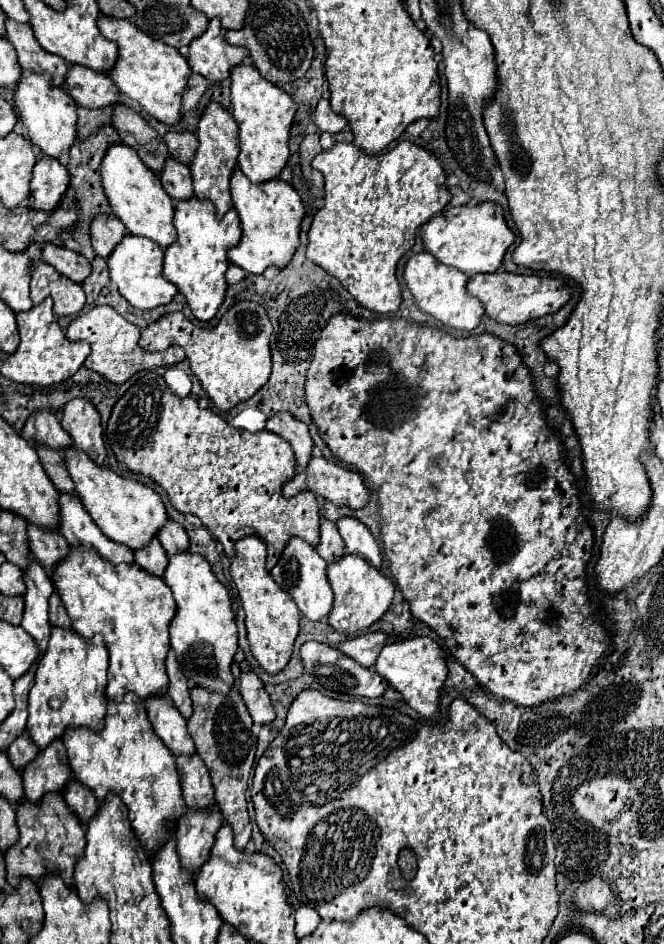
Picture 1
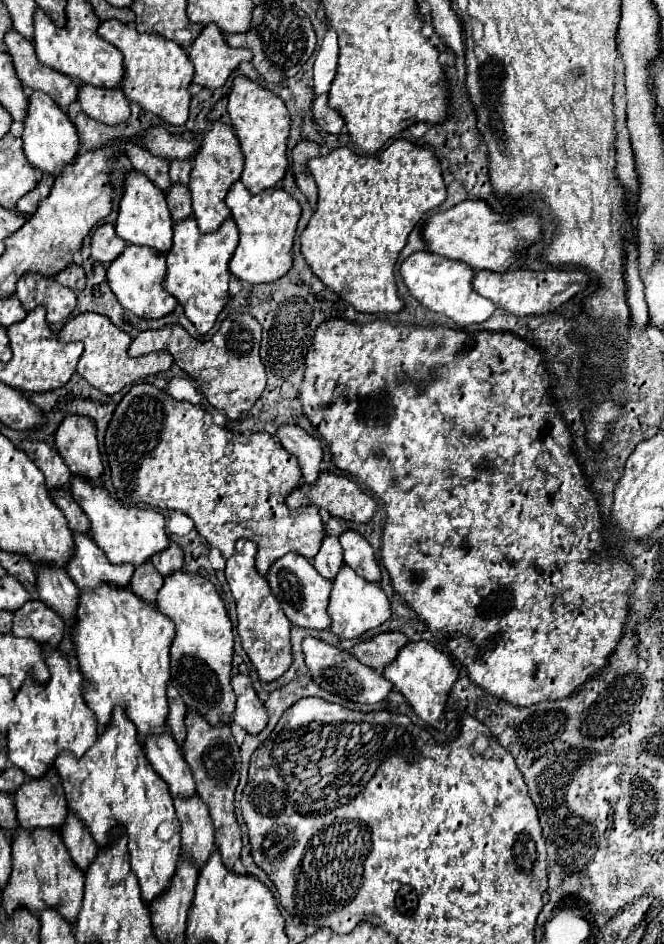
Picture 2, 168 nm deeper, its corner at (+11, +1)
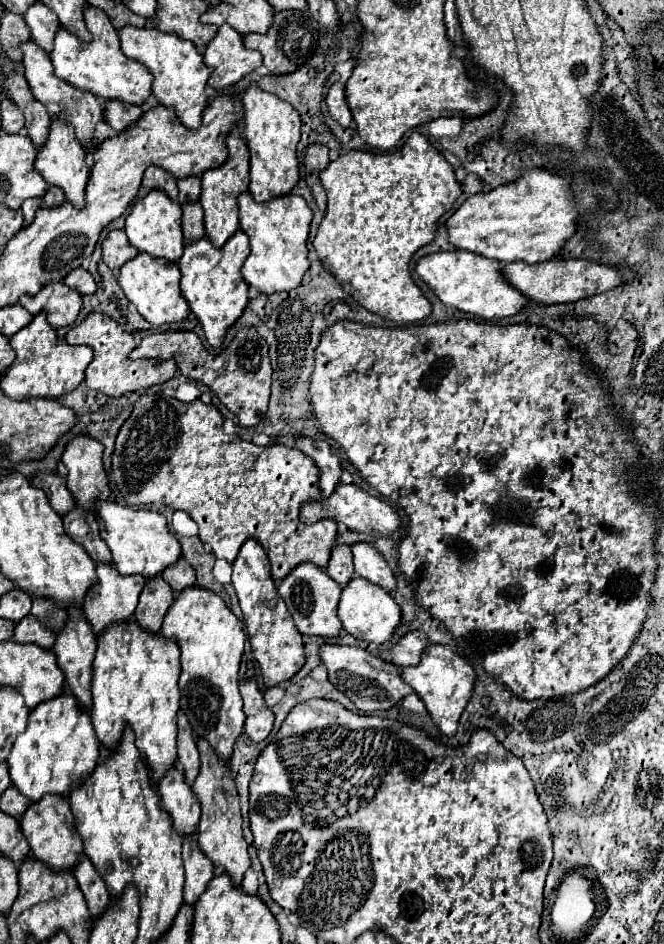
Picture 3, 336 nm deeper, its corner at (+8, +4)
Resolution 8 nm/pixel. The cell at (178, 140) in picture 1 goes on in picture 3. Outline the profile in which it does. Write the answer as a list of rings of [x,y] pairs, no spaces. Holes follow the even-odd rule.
[[[186,176],[178,180],[178,188],[180,188],[180,196],[178,202],[196,202],[200,196],[200,178],[198,176]]]

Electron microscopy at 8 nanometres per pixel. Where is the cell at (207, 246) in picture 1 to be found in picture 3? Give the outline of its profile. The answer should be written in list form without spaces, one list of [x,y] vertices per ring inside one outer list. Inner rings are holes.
[[[236,230],[222,248],[214,248],[208,238],[190,242],[184,246],[184,254],[178,260],[180,268],[180,290],[182,296],[190,302],[190,310],[200,320],[206,340],[210,346],[218,348],[222,344],[224,332],[232,326],[242,310],[248,304],[248,284],[240,274],[240,266],[248,254],[248,236],[242,230]]]

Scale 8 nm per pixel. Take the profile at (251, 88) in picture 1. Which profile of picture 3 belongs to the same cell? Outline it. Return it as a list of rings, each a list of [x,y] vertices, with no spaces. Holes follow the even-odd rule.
[[[252,84],[242,94],[244,134],[250,150],[250,194],[256,202],[266,202],[274,196],[288,194],[298,182],[296,144],[300,140],[300,114],[276,94],[264,92]]]

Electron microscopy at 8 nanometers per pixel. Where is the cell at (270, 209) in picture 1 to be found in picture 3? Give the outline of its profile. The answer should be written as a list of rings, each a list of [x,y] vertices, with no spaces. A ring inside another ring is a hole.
[[[248,192],[238,196],[240,206],[240,228],[250,238],[250,254],[242,264],[242,276],[248,286],[262,294],[284,292],[300,286],[304,272],[308,270],[308,232],[312,222],[312,210],[302,196],[286,194],[276,196],[268,202],[254,202]]]

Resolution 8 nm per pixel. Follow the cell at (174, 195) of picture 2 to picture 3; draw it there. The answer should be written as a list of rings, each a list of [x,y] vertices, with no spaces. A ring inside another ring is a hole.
[[[198,202],[182,204],[182,232],[184,242],[194,242],[204,236],[204,212]]]

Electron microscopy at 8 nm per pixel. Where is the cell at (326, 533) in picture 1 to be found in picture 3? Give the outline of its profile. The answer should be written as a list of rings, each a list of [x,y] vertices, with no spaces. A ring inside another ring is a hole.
[[[338,544],[332,548],[330,562],[326,566],[326,574],[336,580],[340,586],[346,586],[346,582],[354,576],[354,566],[352,566],[352,552],[350,546]]]

